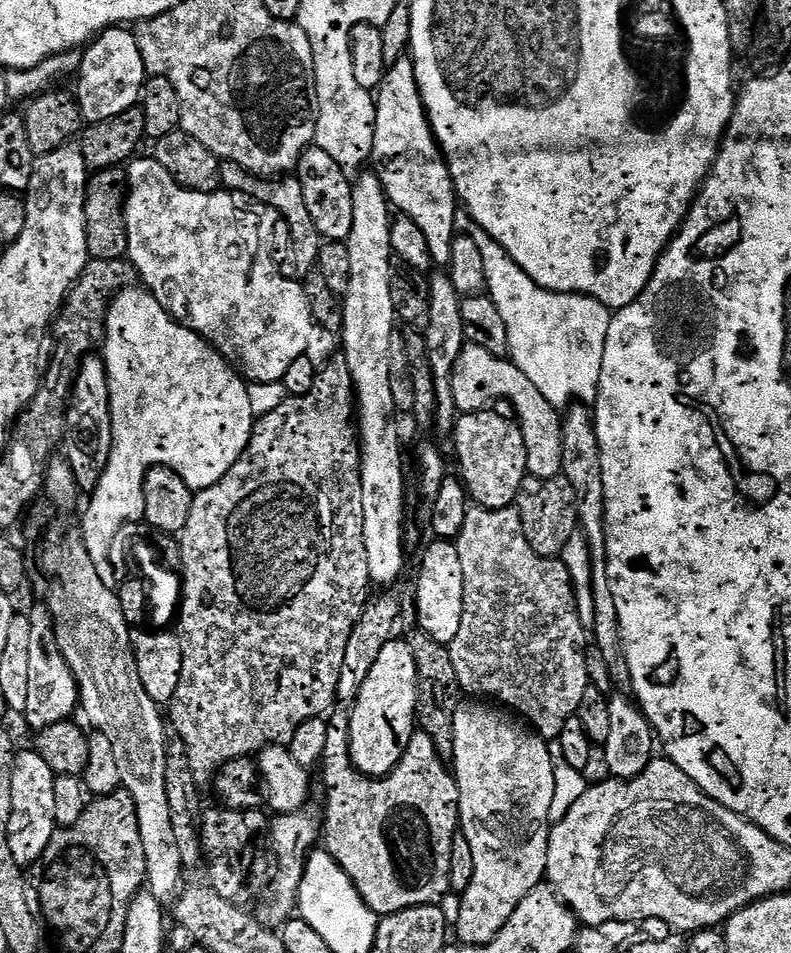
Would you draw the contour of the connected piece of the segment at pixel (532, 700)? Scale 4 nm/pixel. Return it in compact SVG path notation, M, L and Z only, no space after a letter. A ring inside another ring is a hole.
M512 506L502 509L469 507L465 514L465 521L462 522L461 532L454 539L454 543L458 550L458 562L462 564L462 582L464 583L460 629L453 638L452 643L447 645L449 658L453 664L455 683L462 691L476 696L472 698L483 698L485 701L495 702L497 705L503 706L509 713L515 714L521 721L527 722L531 731L535 732L541 740L556 742L562 734L562 728L566 725L566 720L575 717L579 713L580 703L584 700L584 693L589 691L590 688L588 668L584 665L583 656L586 631L579 622L576 604L573 601L572 582L566 566L560 558L539 556L533 551L524 537L520 516L517 514L515 507Z

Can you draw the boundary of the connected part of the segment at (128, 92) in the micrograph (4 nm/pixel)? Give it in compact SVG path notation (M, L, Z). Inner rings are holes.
M127 27L108 28L89 43L83 51L77 73L77 104L81 117L90 124L110 120L135 107L147 79L145 63L135 33Z

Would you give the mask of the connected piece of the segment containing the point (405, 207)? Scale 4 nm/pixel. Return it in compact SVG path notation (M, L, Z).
M401 58L387 65L384 79L374 92L374 99L376 129L370 161L374 174L382 182L389 205L399 215L409 216L418 225L418 230L422 230L426 246L430 246L433 265L446 266L450 260L452 239L458 234L458 201L452 190L448 164L444 161L440 145L436 143L432 127L428 125L428 112L420 97L411 59Z

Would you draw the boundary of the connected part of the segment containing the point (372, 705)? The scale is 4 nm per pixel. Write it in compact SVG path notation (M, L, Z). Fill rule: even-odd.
M397 638L385 643L370 666L370 672L361 682L361 690L351 708L349 718L348 759L361 776L383 778L396 768L396 763L404 757L405 748L413 743L412 730L416 724L417 674L416 660L411 647Z

